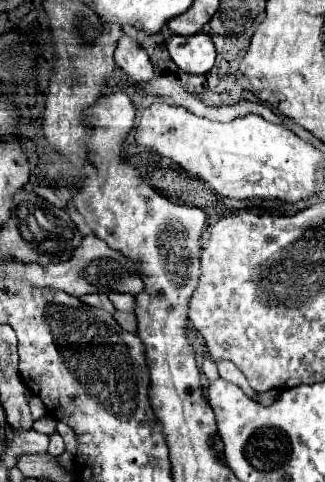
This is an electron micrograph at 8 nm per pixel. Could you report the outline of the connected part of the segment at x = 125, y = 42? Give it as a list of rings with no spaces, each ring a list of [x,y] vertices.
[[[126,34],[118,40],[116,52],[114,52],[114,62],[128,76],[132,76],[138,82],[148,82],[154,76],[154,70],[152,70],[146,50],[136,42],[136,38],[130,38]]]

